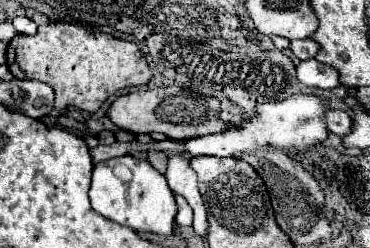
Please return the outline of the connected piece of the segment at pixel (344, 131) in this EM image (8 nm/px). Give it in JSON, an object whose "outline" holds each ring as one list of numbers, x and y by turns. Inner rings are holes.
{"outline":[[329,111,327,113,327,125,329,125,331,133,345,137,353,129,353,119,347,111]]}

